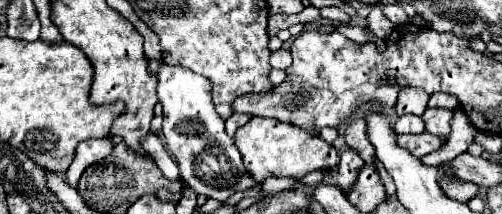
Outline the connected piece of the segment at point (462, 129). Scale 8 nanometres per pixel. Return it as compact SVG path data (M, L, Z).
M458 106L454 110L452 134L448 136L446 144L438 152L422 156L420 162L424 162L426 166L438 166L438 164L446 164L446 162L454 160L458 154L466 152L466 148L474 142L474 132L476 132L476 128L470 124L470 120L466 120L466 114Z

